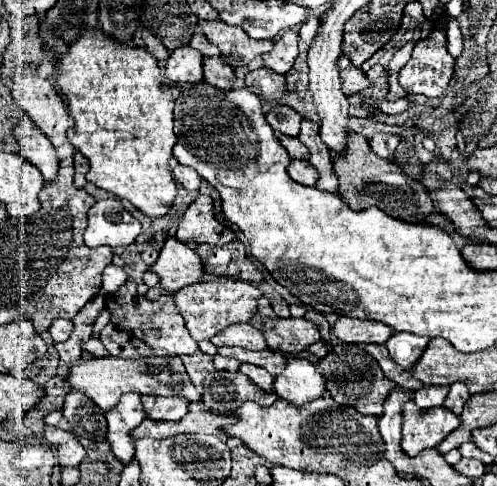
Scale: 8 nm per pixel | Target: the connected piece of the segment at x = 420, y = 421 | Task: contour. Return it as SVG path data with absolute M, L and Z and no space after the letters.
M408 402L402 410L402 448L406 454L418 454L426 448L434 448L444 440L452 430L456 430L462 420L444 406L422 410L416 404Z

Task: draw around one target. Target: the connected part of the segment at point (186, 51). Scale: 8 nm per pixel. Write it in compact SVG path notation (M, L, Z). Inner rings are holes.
M190 46L176 48L166 62L166 78L170 82L192 88L202 82L202 54Z

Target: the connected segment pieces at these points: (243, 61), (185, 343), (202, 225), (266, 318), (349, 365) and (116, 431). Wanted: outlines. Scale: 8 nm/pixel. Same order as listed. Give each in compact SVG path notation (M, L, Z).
M200 20L200 26L210 44L220 48L224 60L232 68L246 66L252 58L274 48L272 40L254 40L244 30L240 30L240 26L230 26L222 20Z
M132 278L126 284L106 298L106 308L110 310L110 322L100 332L100 342L110 356L120 358L138 358L138 356L182 356L194 354L198 350L196 340L188 334L184 318L176 308L176 302L160 298L150 302L136 292L136 282Z
M198 196L180 218L176 238L180 242L206 242L212 246L224 246L232 242L236 234L216 220L214 200L210 196Z
M268 300L258 302L258 312L250 324L260 328L268 348L278 352L302 352L320 340L318 326L314 322L306 318L278 318L268 306Z
M340 352L340 354L328 354L318 362L318 368L322 370L324 378L326 378L326 388L330 392L330 396L344 406L354 406L360 414L372 414L372 416L380 416L382 414L382 402L388 396L388 392L396 386L394 382L390 382L380 366L376 364L376 360L368 354L360 354L360 356L352 356L348 352Z
M128 392L120 398L120 402L106 412L108 420L108 442L122 462L130 462L134 458L134 446L130 442L130 432L144 420L146 412L140 402L140 394Z

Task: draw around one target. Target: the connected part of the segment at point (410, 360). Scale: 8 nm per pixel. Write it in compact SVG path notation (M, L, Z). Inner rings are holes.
M394 332L390 340L386 342L386 348L390 352L390 358L404 370L412 370L412 366L420 360L424 354L424 348L428 346L430 338L414 336L408 332Z

